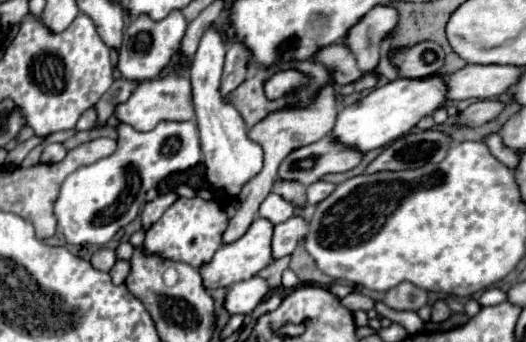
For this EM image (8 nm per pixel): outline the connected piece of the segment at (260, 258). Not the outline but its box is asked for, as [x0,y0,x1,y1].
[198,217,272,289]

